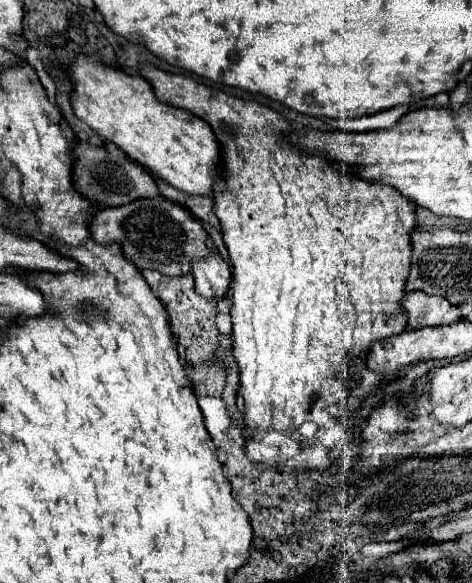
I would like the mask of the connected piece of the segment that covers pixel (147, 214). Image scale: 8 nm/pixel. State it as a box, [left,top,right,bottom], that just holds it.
[87,198,211,276]

